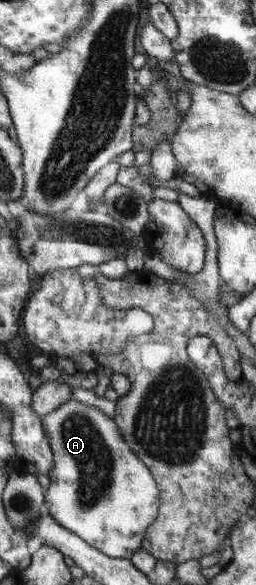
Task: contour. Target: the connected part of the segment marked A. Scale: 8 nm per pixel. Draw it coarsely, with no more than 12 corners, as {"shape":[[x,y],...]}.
{"shape":[[71,399],[43,419],[44,511],[130,559],[161,509],[118,424]]}

